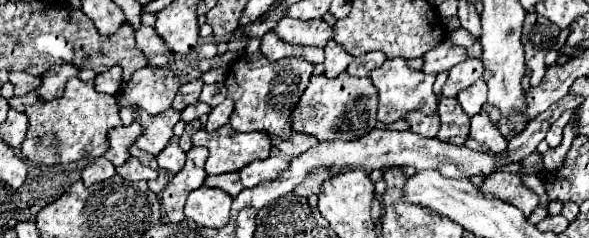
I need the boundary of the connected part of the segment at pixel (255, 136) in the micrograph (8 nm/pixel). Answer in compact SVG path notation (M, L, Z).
M230 125L208 133L200 129L192 135L194 145L204 145L210 151L206 161L208 175L240 171L254 159L266 159L272 151L270 137L264 133L234 133Z

